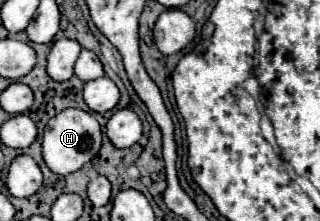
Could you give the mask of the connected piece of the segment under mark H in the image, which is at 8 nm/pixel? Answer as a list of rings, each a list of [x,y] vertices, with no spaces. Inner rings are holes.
[[[64,109],[52,117],[44,129],[42,137],[42,155],[50,171],[58,175],[68,175],[90,163],[102,147],[102,129],[100,123],[82,109]]]

